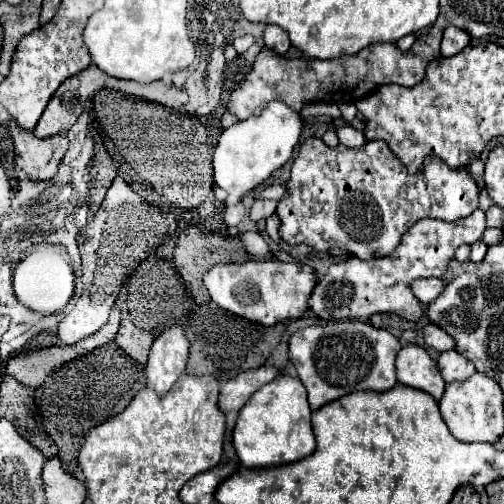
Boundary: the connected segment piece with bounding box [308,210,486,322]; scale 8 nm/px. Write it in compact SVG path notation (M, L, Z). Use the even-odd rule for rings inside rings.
M482 210L456 220L418 220L414 222L402 236L398 248L376 260L360 260L358 256L350 256L346 262L336 262L328 268L326 276L316 284L308 306L314 310L318 318L326 320L342 320L356 318L366 320L378 312L394 312L400 318L410 322L418 322L424 314L422 302L412 294L410 284L418 278L444 276L454 252L460 244L474 244L480 240L486 228L486 216Z

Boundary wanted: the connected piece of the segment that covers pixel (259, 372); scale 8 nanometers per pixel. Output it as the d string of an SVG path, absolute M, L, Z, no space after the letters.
M260 366L256 370L246 370L230 378L220 390L220 402L218 402L220 410L222 412L240 410L256 390L272 382L276 376L278 376L278 370L274 366Z

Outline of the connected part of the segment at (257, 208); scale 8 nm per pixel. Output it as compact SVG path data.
M256 200L254 206L250 208L250 220L252 222L260 222L266 220L268 216L272 216L276 210L276 200Z

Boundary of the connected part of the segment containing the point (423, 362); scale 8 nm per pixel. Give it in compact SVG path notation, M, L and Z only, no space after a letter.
M404 344L396 356L398 382L424 390L440 400L444 392L444 380L438 372L438 364L430 358L426 348L418 344Z

